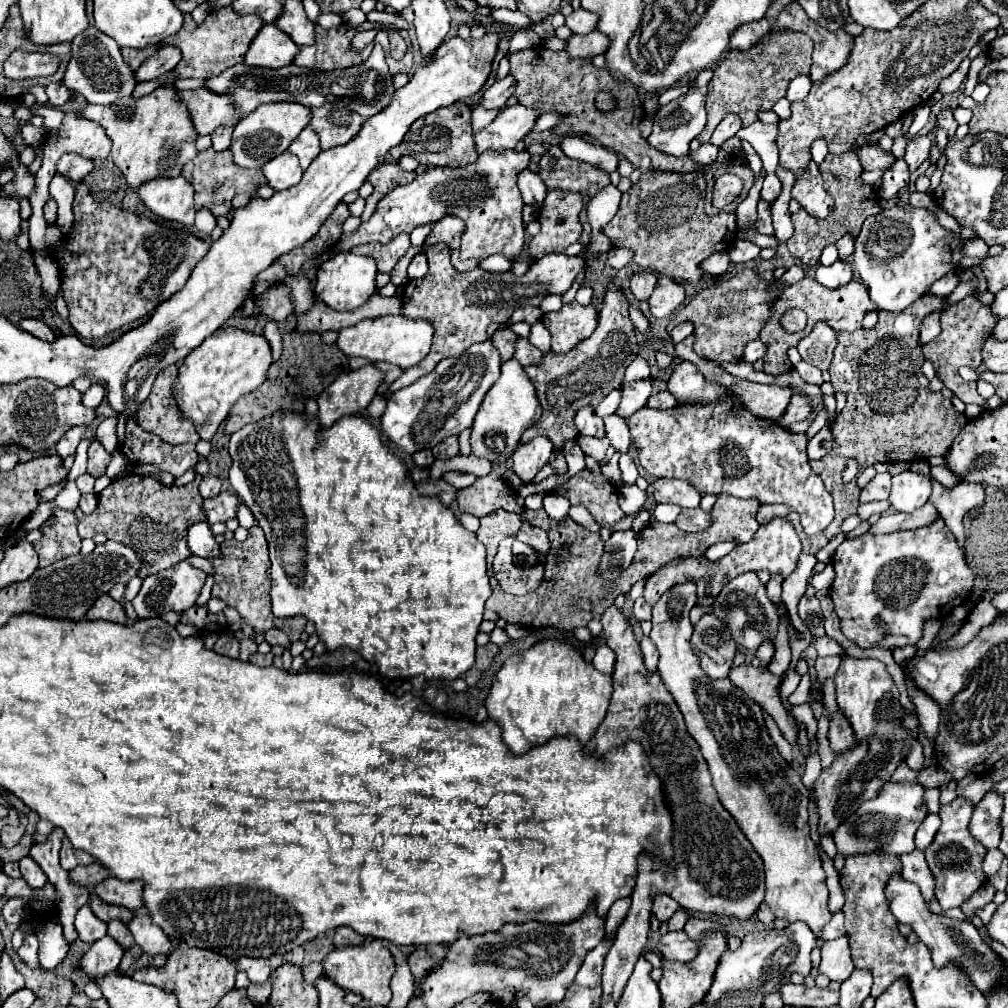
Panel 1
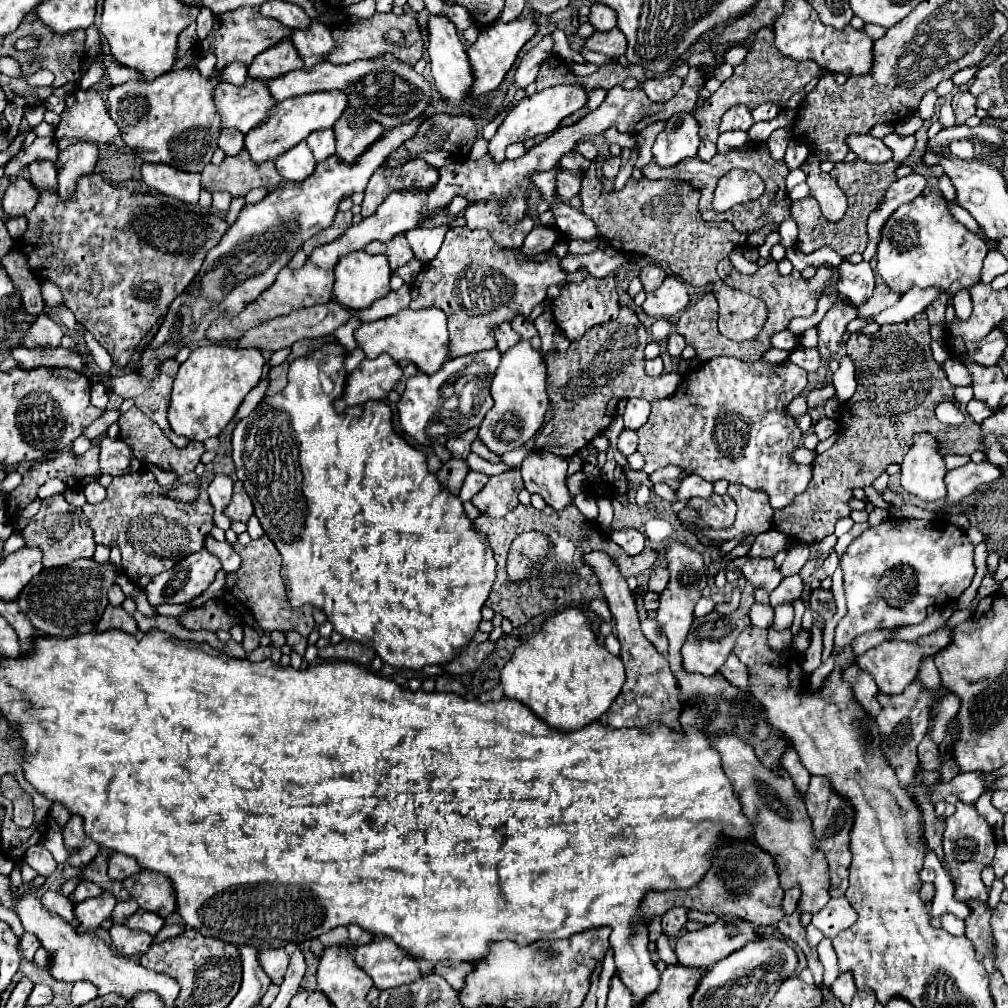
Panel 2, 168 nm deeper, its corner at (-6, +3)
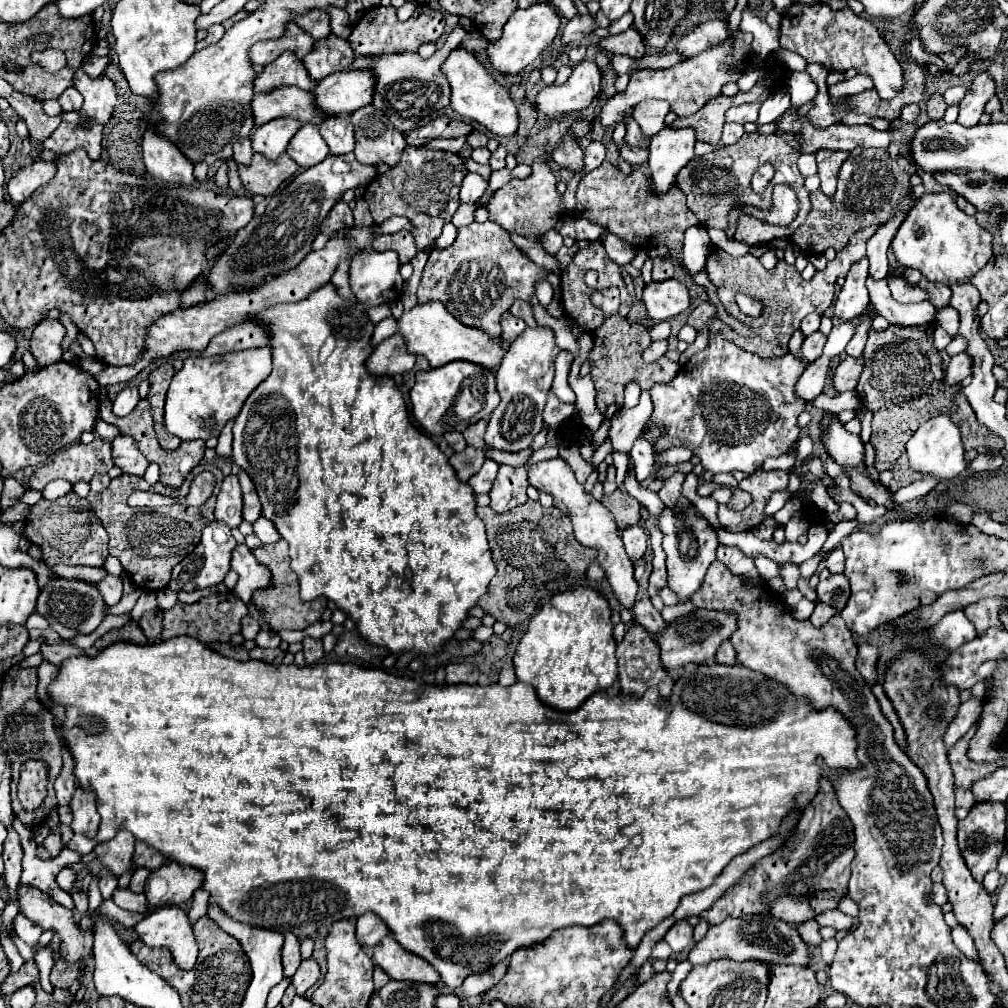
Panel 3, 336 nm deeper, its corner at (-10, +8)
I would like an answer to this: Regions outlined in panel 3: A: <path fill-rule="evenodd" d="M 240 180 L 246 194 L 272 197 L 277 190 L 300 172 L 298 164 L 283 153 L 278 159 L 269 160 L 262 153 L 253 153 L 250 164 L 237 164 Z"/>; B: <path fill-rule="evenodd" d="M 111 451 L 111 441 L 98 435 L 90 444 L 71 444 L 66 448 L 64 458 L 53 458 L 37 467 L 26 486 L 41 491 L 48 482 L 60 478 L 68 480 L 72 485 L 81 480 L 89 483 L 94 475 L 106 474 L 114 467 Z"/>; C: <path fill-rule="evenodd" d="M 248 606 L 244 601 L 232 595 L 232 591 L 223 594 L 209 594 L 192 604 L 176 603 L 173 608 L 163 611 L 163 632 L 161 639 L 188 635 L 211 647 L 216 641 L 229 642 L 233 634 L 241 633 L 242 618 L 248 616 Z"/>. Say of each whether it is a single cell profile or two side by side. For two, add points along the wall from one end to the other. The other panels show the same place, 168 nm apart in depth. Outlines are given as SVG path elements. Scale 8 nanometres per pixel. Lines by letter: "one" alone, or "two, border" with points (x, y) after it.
A: one
B: one
C: one

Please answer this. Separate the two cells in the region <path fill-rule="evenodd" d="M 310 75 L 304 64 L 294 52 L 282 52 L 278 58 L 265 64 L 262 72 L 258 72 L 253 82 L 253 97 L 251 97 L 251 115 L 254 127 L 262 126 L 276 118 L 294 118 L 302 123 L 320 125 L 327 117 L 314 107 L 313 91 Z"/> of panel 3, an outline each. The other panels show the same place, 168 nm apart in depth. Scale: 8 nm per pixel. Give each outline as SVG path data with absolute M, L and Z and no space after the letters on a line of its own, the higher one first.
M282 52L278 58L265 64L253 82L253 93L269 92L279 86L298 86L302 90L313 91L310 75L294 52Z
M279 86L269 92L253 93L251 115L254 127L276 118L294 118L302 123L320 125L327 117L314 107L311 91L298 86Z

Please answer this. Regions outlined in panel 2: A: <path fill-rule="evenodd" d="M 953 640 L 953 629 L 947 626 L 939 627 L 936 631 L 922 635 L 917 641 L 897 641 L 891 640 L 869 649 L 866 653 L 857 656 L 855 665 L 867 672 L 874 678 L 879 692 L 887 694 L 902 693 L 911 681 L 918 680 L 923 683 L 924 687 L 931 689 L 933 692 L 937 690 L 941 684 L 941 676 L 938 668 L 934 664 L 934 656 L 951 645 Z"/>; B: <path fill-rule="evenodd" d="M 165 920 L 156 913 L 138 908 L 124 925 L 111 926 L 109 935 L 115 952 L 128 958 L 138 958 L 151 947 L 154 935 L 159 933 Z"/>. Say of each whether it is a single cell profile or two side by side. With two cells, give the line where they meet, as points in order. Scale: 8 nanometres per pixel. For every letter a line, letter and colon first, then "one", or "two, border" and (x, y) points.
A: two, border (932, 658), (927, 657), (920, 664), (917, 679)
B: two, border (124, 924), (131, 928), (148, 932), (153, 936)

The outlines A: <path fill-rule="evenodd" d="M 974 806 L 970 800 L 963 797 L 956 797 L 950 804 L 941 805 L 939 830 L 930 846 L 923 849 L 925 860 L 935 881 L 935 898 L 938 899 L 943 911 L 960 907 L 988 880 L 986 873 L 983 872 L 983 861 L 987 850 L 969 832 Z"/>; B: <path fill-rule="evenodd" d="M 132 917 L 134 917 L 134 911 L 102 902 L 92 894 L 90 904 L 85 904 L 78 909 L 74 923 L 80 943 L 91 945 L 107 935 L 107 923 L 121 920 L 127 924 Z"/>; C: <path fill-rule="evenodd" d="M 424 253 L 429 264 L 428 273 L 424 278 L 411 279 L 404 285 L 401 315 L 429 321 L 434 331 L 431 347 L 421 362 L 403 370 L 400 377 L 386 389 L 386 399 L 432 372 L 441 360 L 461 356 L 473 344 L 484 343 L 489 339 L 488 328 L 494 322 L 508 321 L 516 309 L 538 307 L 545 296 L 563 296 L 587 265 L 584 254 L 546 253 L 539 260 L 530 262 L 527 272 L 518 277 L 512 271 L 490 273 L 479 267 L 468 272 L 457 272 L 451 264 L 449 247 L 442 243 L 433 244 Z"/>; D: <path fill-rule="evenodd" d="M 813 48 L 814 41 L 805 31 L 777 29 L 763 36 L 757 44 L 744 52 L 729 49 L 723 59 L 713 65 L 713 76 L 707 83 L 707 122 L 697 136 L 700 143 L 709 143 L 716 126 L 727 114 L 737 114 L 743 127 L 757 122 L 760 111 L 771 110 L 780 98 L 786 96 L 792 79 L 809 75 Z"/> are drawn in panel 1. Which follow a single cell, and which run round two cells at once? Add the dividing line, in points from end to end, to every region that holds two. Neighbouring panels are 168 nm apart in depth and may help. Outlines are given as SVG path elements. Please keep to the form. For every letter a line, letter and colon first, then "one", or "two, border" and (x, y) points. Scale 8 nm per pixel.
A: one
B: two, border (90, 904), (91, 911), (106, 923)
C: one
D: one

